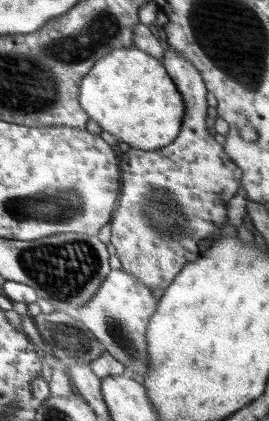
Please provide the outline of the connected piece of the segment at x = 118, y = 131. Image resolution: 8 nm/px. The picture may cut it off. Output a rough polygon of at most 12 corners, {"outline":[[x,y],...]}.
{"outline":[[132,46],[83,81],[87,116],[157,151],[186,103],[165,64]]}

